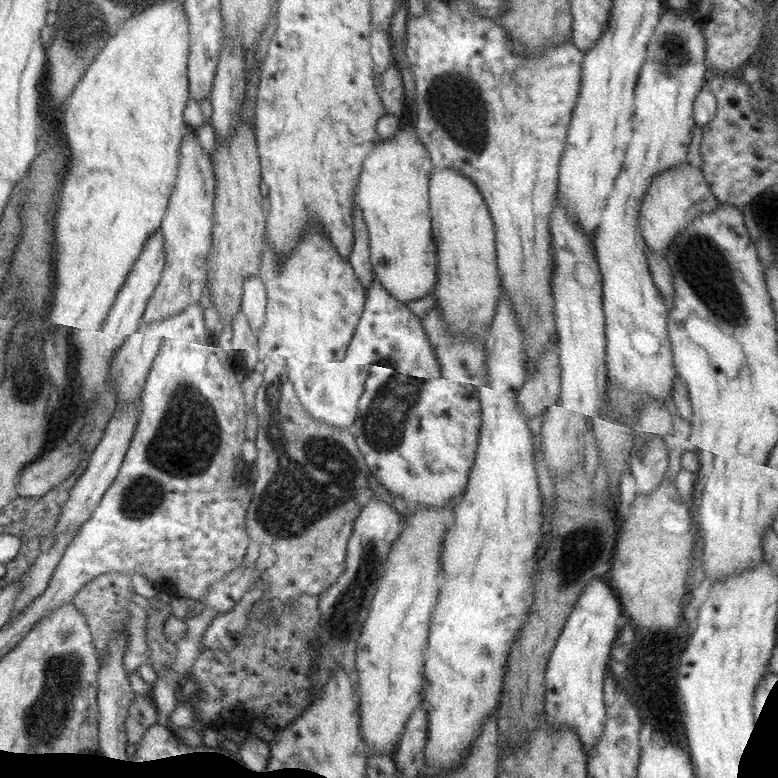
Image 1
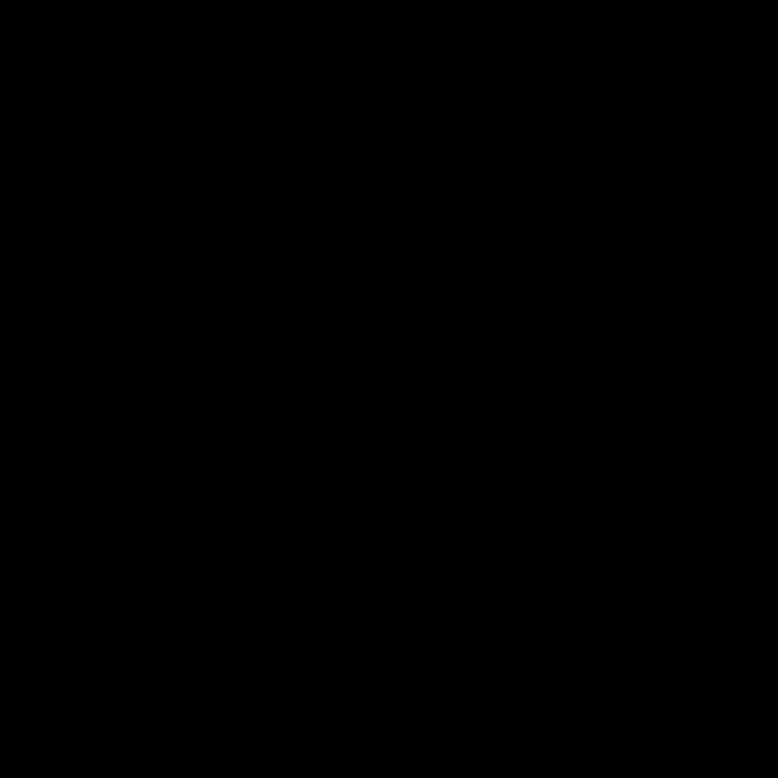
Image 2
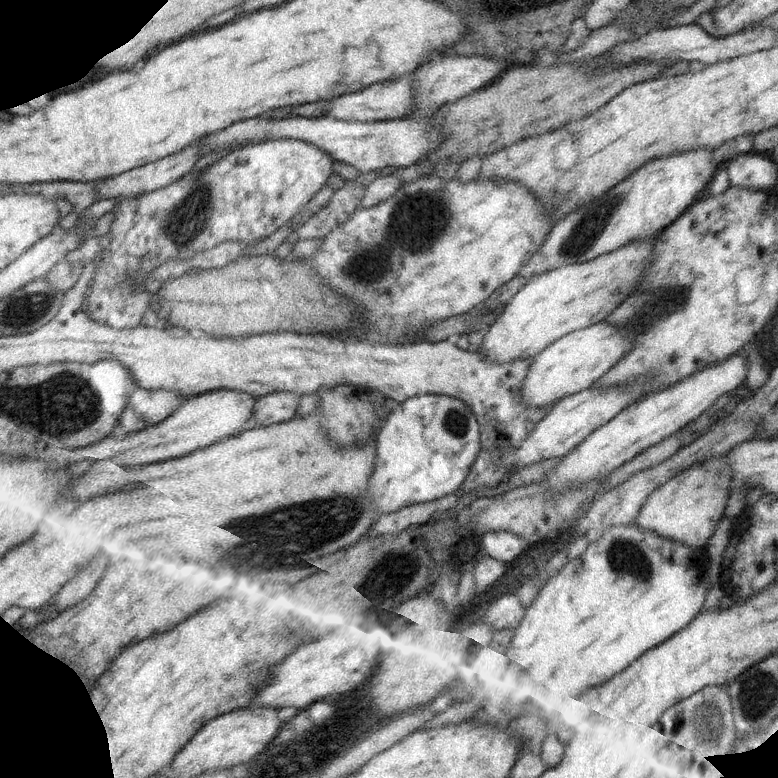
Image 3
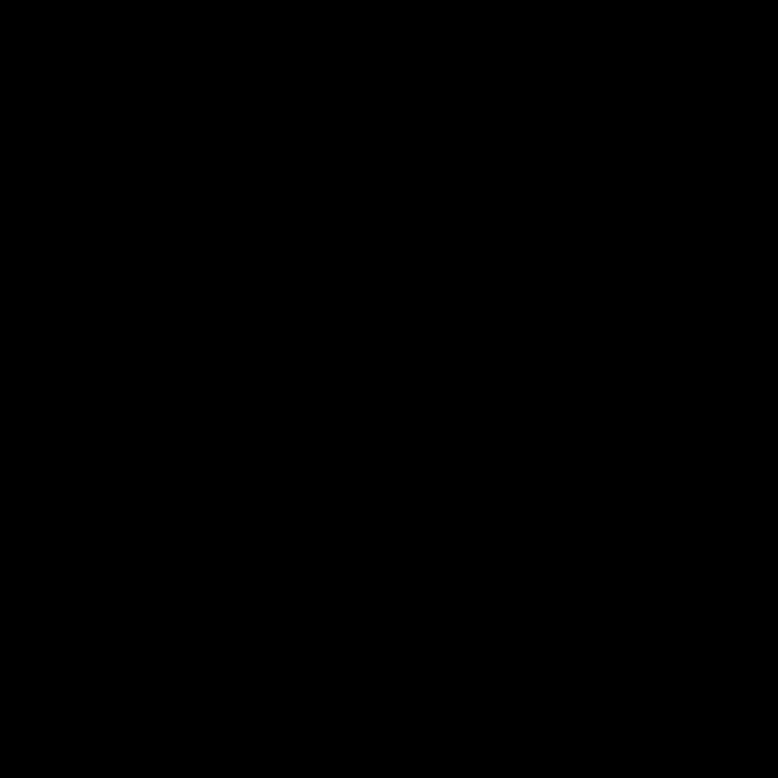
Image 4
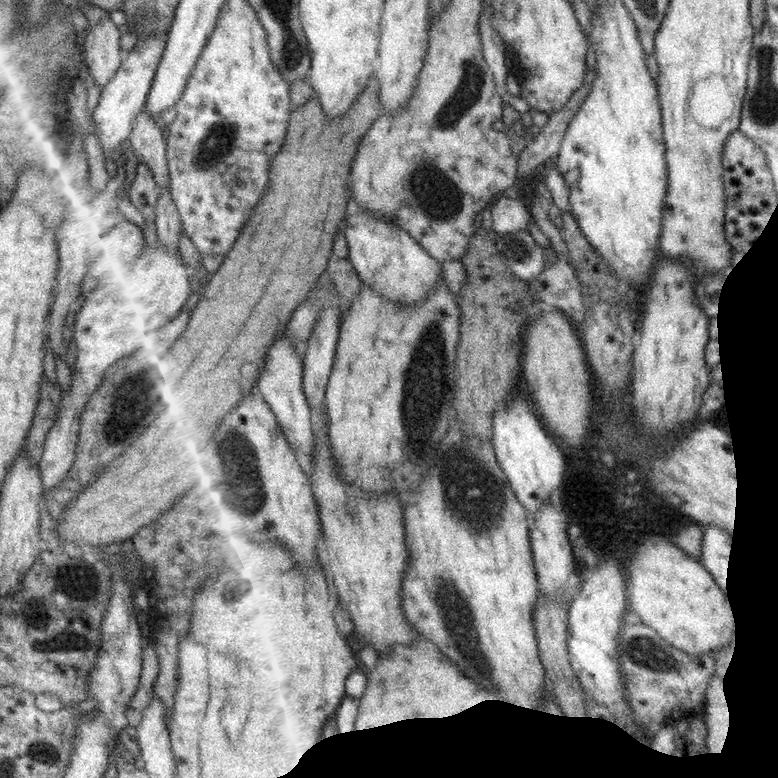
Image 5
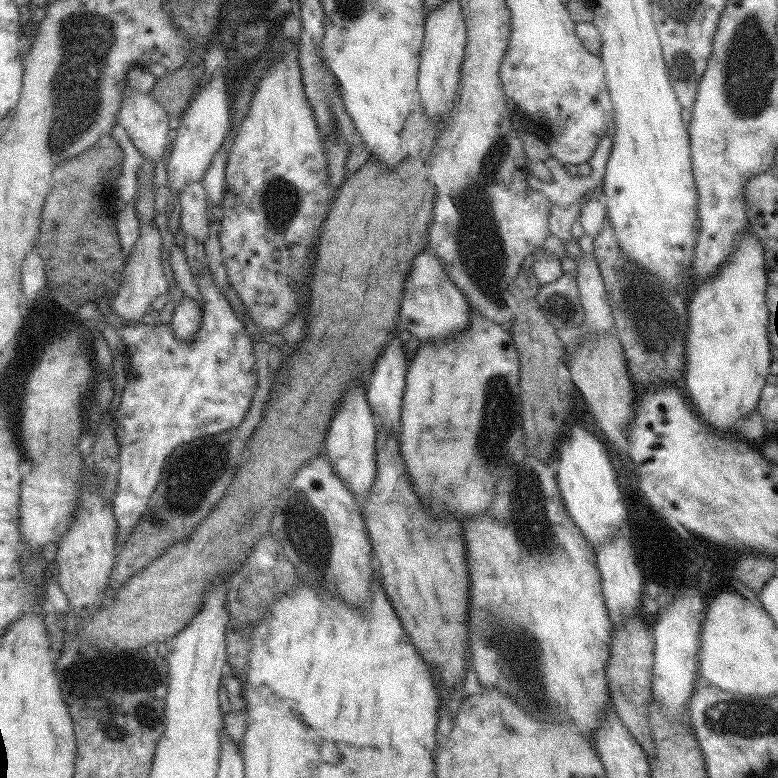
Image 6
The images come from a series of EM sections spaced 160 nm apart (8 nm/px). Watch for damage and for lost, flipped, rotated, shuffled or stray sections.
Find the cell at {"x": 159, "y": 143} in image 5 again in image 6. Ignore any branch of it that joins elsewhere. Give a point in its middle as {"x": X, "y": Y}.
{"x": 193, "y": 204}

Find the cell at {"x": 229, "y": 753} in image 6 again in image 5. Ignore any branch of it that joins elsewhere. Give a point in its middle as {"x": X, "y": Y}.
{"x": 154, "y": 742}

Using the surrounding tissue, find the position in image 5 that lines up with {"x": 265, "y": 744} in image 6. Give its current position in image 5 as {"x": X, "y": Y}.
{"x": 186, "y": 665}

